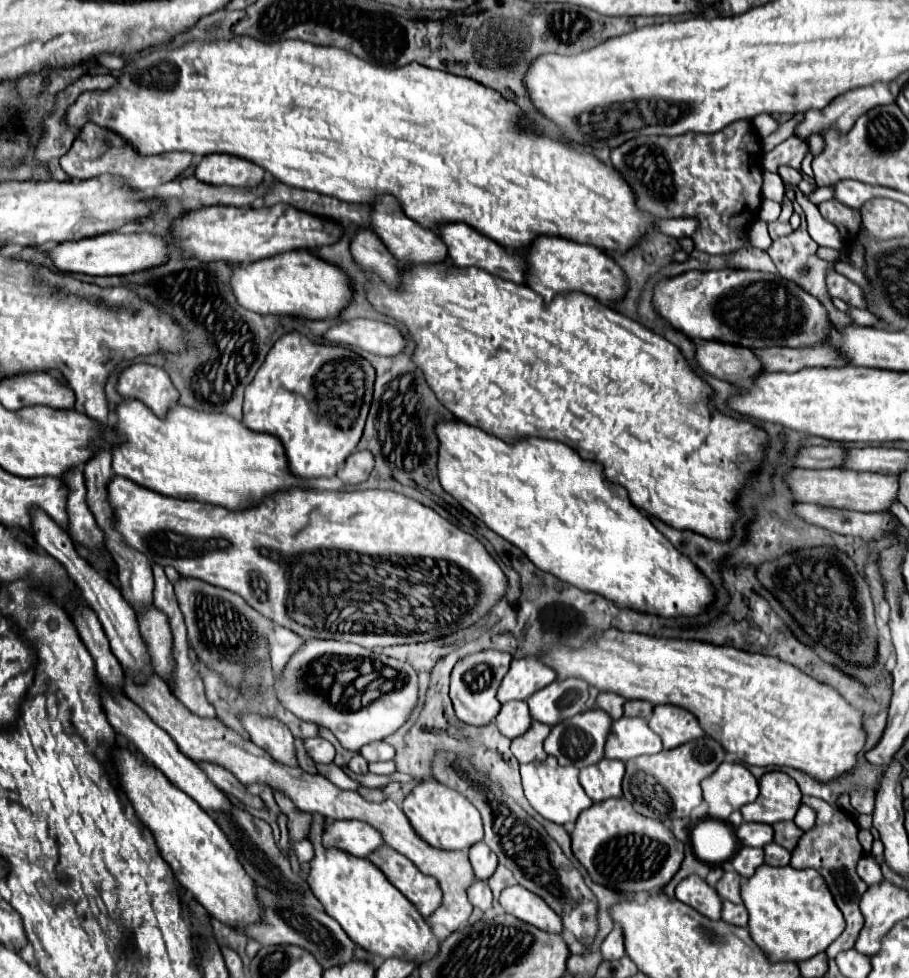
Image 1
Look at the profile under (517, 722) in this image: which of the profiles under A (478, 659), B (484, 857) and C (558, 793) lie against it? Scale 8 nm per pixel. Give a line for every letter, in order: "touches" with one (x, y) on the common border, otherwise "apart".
A: touches (498, 711)
B: apart
C: apart

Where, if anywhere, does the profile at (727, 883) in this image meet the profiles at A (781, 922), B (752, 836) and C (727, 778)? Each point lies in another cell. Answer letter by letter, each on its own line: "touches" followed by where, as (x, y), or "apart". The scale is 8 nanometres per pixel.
A: touches (740, 893)
B: apart
C: apart

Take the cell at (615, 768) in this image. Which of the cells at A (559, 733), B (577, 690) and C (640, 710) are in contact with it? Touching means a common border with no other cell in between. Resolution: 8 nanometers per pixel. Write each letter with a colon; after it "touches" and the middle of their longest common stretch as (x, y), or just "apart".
A: touches (592, 764)
B: apart
C: apart

